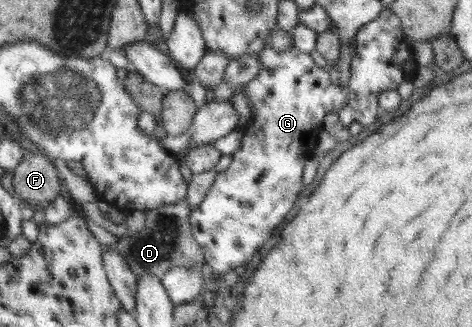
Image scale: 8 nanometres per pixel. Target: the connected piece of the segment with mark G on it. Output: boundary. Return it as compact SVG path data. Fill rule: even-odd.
M269 42L265 43L263 49L254 56L259 58L261 62L261 68L259 69L259 75L244 84L246 87L246 96L248 96L248 104L252 109L251 115L251 127L246 126L242 129L243 137L240 143L240 149L232 155L233 161L228 165L228 168L224 172L218 173L215 178L214 184L210 187L208 194L206 194L204 200L198 205L197 209L191 209L189 216L189 221L191 224L191 231L196 242L201 246L203 250L203 255L205 256L206 262L212 267L213 274L218 277L221 282L223 282L223 274L232 270L237 266L246 264L251 260L252 257L256 257L256 252L258 249L262 248L264 241L268 240L268 237L272 234L272 231L276 228L281 227L281 222L284 217L289 213L289 210L294 206L296 199L298 198L299 192L304 188L302 182L302 175L305 165L305 160L308 157L312 157L313 152L316 147L316 142L318 142L318 134L324 130L324 118L328 113L337 113L341 108L346 106L348 100L348 89L340 85L332 84L330 81L330 75L326 68L320 68L314 59L310 57L309 54L305 52L300 52L294 43L288 50L283 50L278 52L275 48L271 47Z

